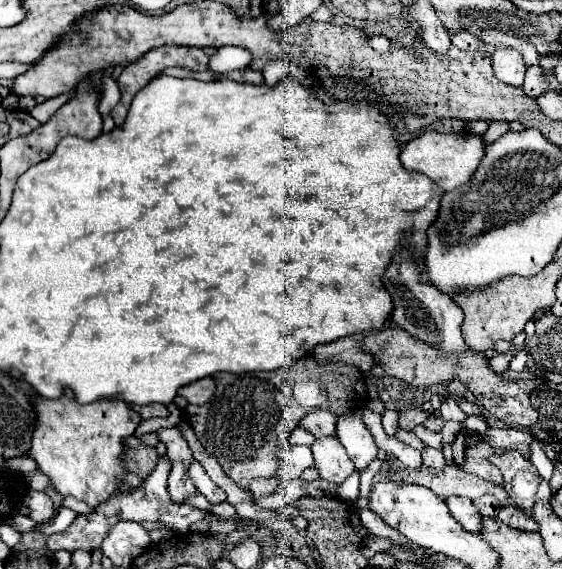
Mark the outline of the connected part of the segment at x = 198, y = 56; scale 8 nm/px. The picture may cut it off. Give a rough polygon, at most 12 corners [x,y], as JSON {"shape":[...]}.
{"shape":[[164,45],[124,67],[110,113],[124,123],[134,95],[168,67],[208,69],[198,47]]}

